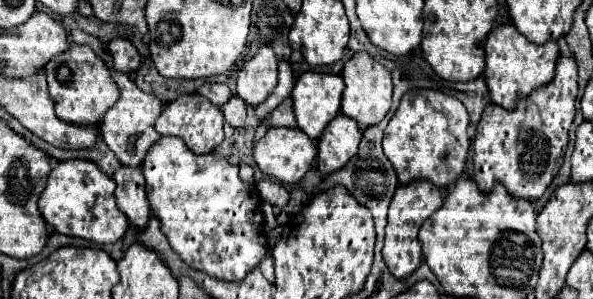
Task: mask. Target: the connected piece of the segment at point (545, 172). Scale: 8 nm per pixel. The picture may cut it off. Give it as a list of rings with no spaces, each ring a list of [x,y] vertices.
[[[559,57],[555,79],[539,87],[529,97],[519,99],[513,111],[499,105],[487,105],[473,139],[473,179],[481,193],[491,193],[495,183],[505,185],[515,199],[537,201],[551,185],[563,165],[567,133],[575,117],[577,63],[573,57]]]

